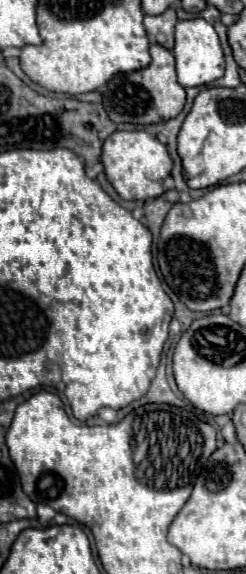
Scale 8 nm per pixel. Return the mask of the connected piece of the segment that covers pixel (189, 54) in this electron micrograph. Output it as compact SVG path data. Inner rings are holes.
M196 17L190 21L178 21L174 57L176 57L178 83L182 87L208 85L224 75L224 53L222 53L220 39L216 35L216 29L208 21L204 21L202 17Z

